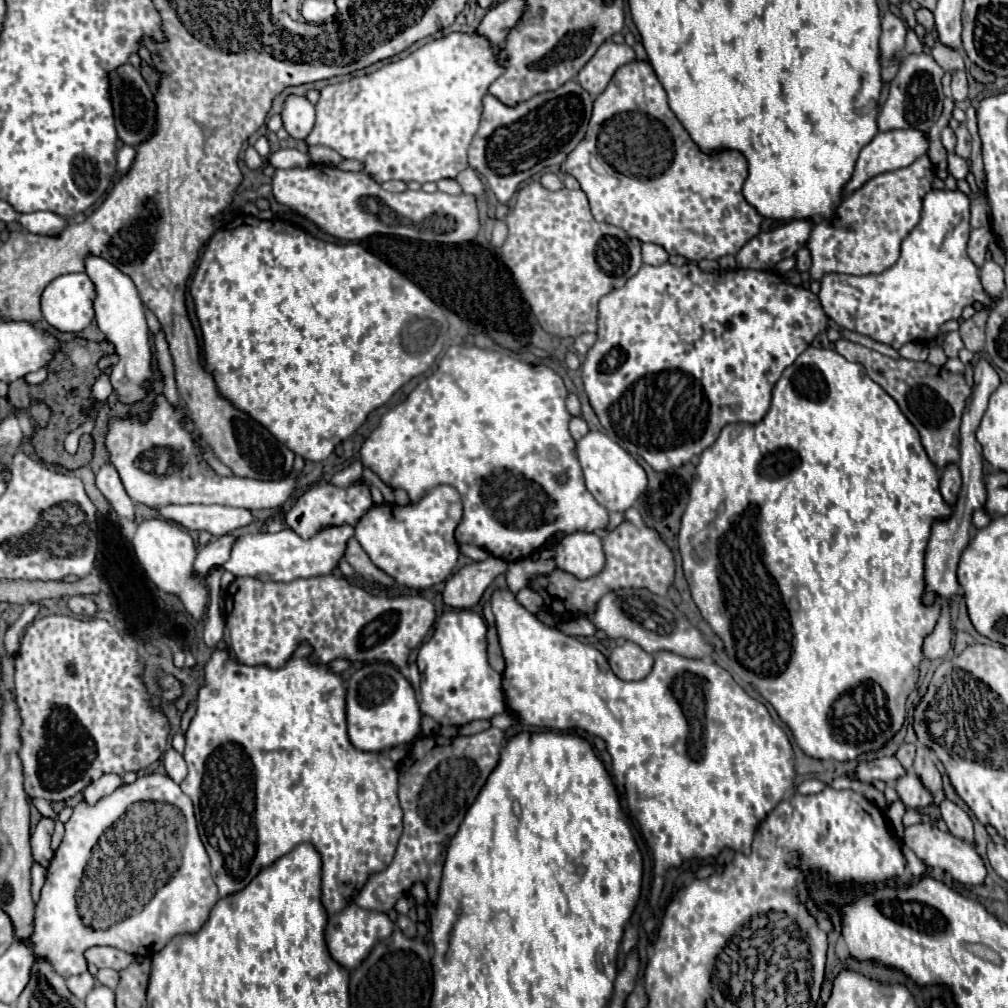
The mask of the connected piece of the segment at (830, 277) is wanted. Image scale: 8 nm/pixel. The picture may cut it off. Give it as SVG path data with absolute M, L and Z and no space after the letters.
M930 190L924 196L922 220L916 228L902 240L902 254L894 266L884 270L882 274L866 274L866 276L848 276L848 274L826 274L822 278L820 302L824 312L838 322L846 330L860 332L878 342L890 344L892 348L900 348L906 342L926 342L938 334L942 322L958 320L964 306L974 302L992 308L994 302L982 290L978 268L970 262L966 254L966 242L970 232L970 198L960 190Z

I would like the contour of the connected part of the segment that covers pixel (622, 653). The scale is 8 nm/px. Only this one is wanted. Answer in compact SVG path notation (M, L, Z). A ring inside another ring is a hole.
M628 640L612 650L608 662L614 674L618 674L618 678L622 680L642 680L652 670L652 656L644 652L638 644Z

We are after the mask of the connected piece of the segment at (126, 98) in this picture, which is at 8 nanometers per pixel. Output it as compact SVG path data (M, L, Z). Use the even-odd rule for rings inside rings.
M122 64L116 70L108 72L110 82L110 100L114 108L114 122L118 130L118 138L124 144L138 144L146 138L150 138L154 130L154 96L148 88L142 74L132 64Z

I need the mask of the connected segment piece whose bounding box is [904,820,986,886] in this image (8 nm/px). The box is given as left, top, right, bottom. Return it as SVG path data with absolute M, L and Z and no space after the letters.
M922 820L914 826L908 826L904 832L904 844L930 868L942 868L944 872L948 872L954 880L962 882L962 884L982 884L986 878L986 868L982 858L976 854L976 850L966 844L964 840L952 836L950 832L942 832L936 826L932 826L928 820Z

